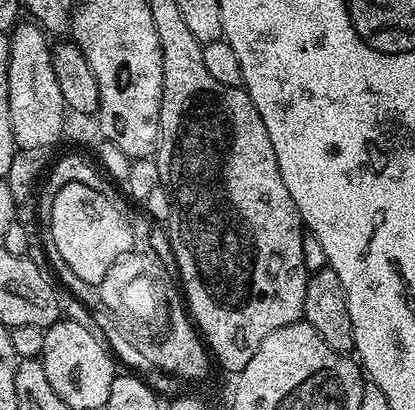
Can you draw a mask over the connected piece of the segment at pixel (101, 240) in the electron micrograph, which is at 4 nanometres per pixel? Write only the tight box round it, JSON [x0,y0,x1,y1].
[50,182,136,286]

